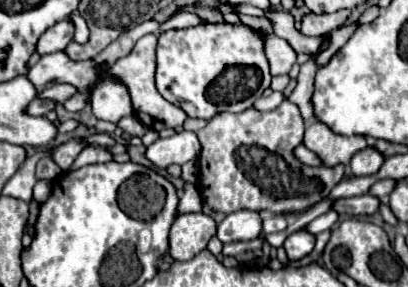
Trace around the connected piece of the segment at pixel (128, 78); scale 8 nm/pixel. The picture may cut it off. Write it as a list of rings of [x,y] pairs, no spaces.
[[[145,35],[137,41],[137,45],[133,47],[133,51],[123,57],[123,59],[117,59],[113,65],[109,67],[101,67],[99,71],[99,79],[103,77],[113,77],[115,81],[119,81],[121,85],[125,85],[129,89],[129,97],[131,97],[131,107],[133,107],[133,113],[149,127],[149,129],[155,129],[159,131],[161,127],[169,127],[169,129],[175,129],[179,125],[183,125],[183,121],[187,119],[187,115],[175,107],[173,103],[167,103],[157,87],[155,87],[155,45],[157,45],[157,35]]]

